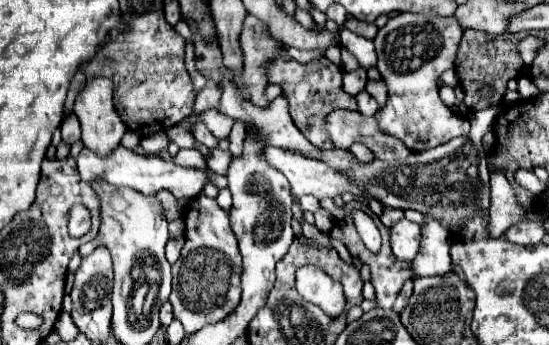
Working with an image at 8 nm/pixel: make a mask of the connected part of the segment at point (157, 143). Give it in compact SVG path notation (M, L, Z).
M164 132L152 134L152 136L148 136L148 138L142 138L140 146L142 146L146 152L150 152L150 154L158 154L160 150L164 150L164 148L168 146L168 138L166 138Z

